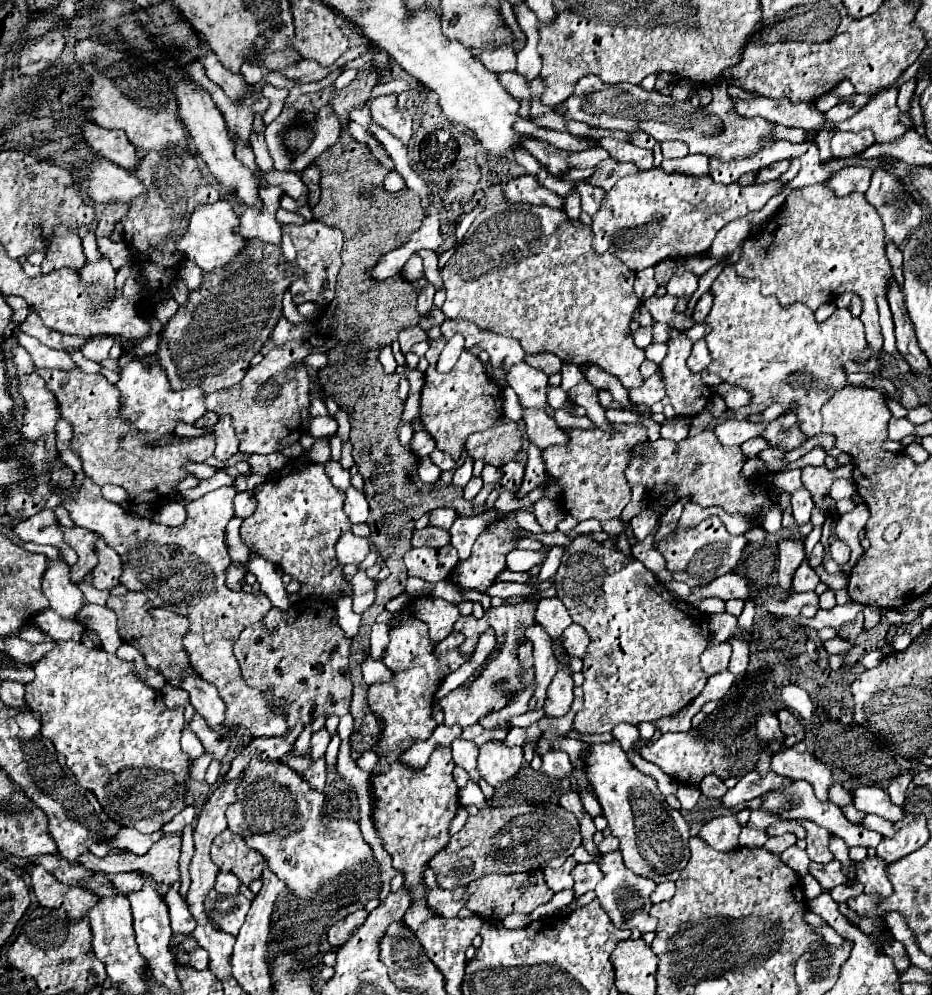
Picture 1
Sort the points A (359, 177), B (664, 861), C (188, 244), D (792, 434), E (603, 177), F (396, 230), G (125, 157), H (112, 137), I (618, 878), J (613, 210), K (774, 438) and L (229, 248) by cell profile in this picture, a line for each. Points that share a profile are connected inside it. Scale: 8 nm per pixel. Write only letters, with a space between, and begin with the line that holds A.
A F
B
C L
D K
E
G H
I
J

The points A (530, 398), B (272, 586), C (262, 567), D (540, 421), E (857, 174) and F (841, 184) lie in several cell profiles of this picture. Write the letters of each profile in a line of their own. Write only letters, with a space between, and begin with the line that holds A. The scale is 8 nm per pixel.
A
B C
D
E F

